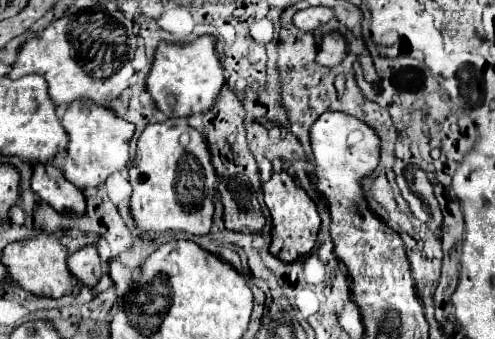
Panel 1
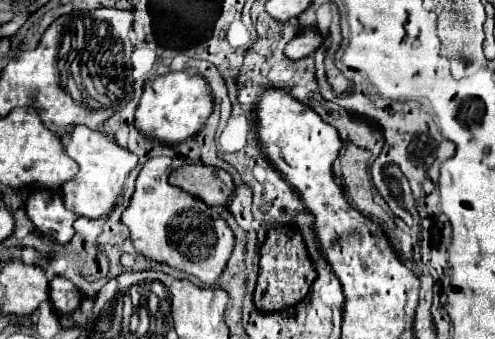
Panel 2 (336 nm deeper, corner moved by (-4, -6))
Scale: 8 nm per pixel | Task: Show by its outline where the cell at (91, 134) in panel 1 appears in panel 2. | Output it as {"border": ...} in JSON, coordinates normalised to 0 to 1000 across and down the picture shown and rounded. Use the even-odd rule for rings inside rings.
{"border":[[[154,375],[141,392],[141,416],[133,428],[133,451],[158,481],[158,516],[125,552],[125,593],[133,617],[154,628],[158,640],[202,646],[222,628],[226,611],[238,599],[238,575],[251,558],[251,534],[259,510],[279,481],[279,463],[246,434],[234,428],[230,410],[202,386],[186,386],[178,375]]]}

